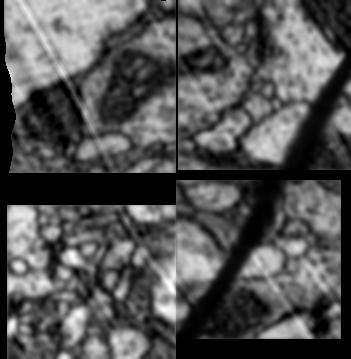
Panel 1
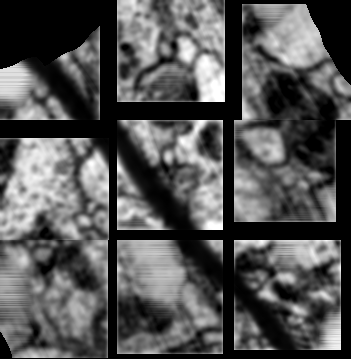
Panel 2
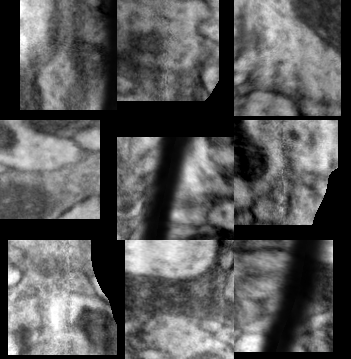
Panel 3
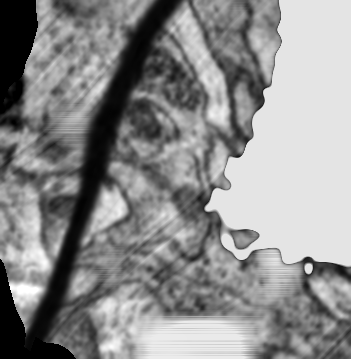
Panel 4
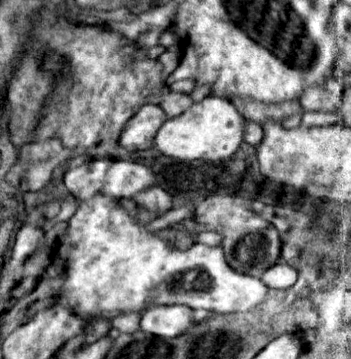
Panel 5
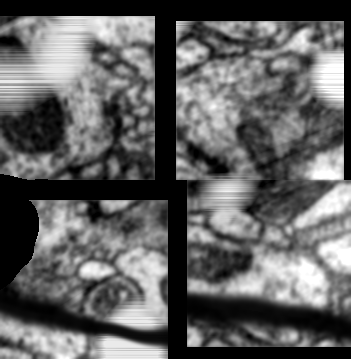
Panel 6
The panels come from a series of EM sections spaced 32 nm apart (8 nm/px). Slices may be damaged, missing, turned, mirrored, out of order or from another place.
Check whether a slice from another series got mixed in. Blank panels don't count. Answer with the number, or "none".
4

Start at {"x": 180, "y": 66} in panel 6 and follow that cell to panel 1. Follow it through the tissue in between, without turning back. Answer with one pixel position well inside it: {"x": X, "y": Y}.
{"x": 222, "y": 140}

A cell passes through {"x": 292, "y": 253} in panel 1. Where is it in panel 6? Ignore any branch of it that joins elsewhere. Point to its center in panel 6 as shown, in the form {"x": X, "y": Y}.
{"x": 93, "y": 271}

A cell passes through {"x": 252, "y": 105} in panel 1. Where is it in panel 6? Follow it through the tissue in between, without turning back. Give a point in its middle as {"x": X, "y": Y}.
{"x": 140, "y": 57}

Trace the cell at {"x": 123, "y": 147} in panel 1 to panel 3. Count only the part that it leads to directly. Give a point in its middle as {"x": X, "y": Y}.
{"x": 272, "y": 262}

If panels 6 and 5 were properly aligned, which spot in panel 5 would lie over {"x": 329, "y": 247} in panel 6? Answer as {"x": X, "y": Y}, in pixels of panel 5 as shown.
{"x": 72, "y": 330}

